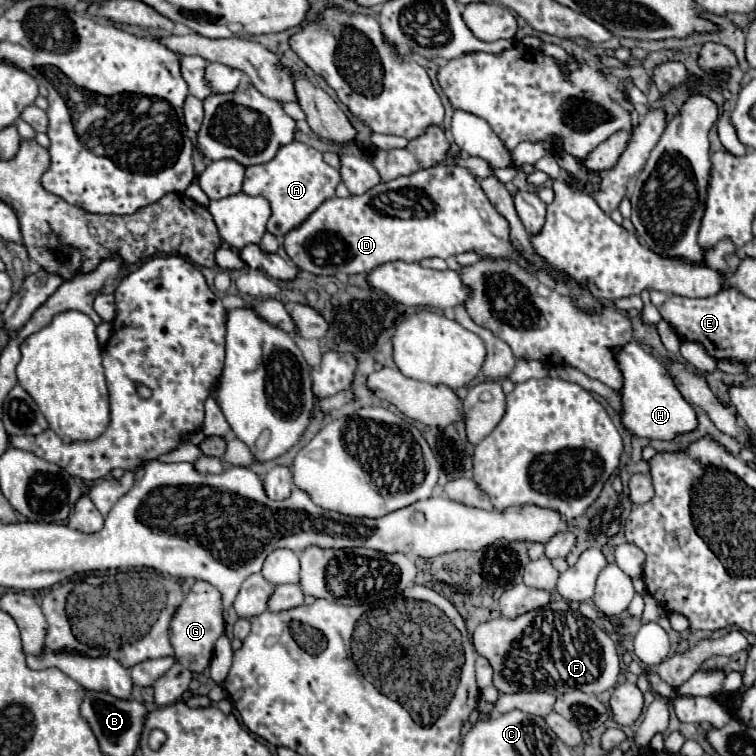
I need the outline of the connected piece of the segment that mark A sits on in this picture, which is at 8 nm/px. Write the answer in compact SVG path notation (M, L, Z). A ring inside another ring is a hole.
M290 142L278 150L278 154L268 162L268 164L258 164L258 166L248 166L246 176L244 176L244 186L242 192L250 196L266 196L266 200L272 206L272 216L268 220L268 232L274 234L276 238L284 238L288 232L298 228L322 202L330 200L336 194L336 186L340 184L340 172L332 166L328 166L322 160L322 154L314 150L312 146L306 146L302 142Z

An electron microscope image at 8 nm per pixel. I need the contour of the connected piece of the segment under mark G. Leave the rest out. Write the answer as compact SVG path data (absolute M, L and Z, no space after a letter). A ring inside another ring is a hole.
M198 580L190 588L184 602L176 610L176 614L170 622L170 642L174 646L176 660L182 666L188 666L188 670L202 672L204 668L208 668L208 664L212 660L212 654L214 654L214 644L226 632L226 622L224 622L222 612L224 612L224 608L222 608L220 592L204 580Z

